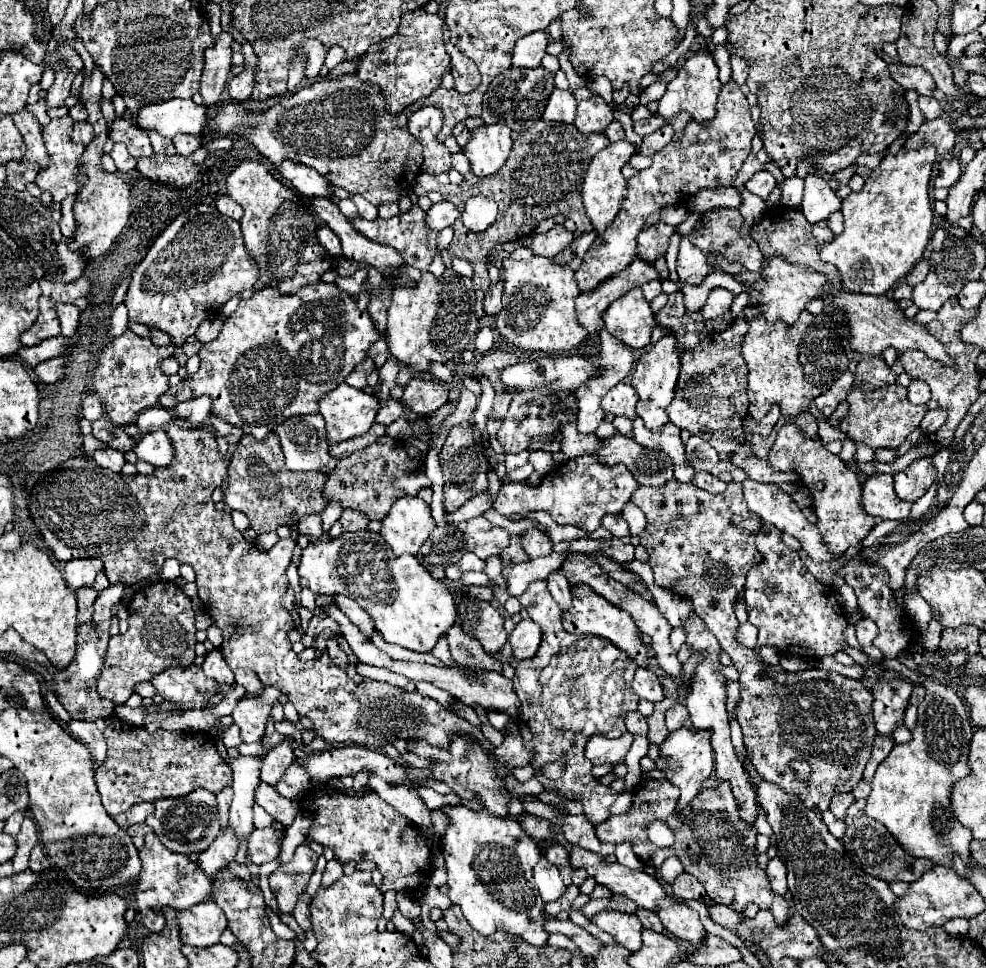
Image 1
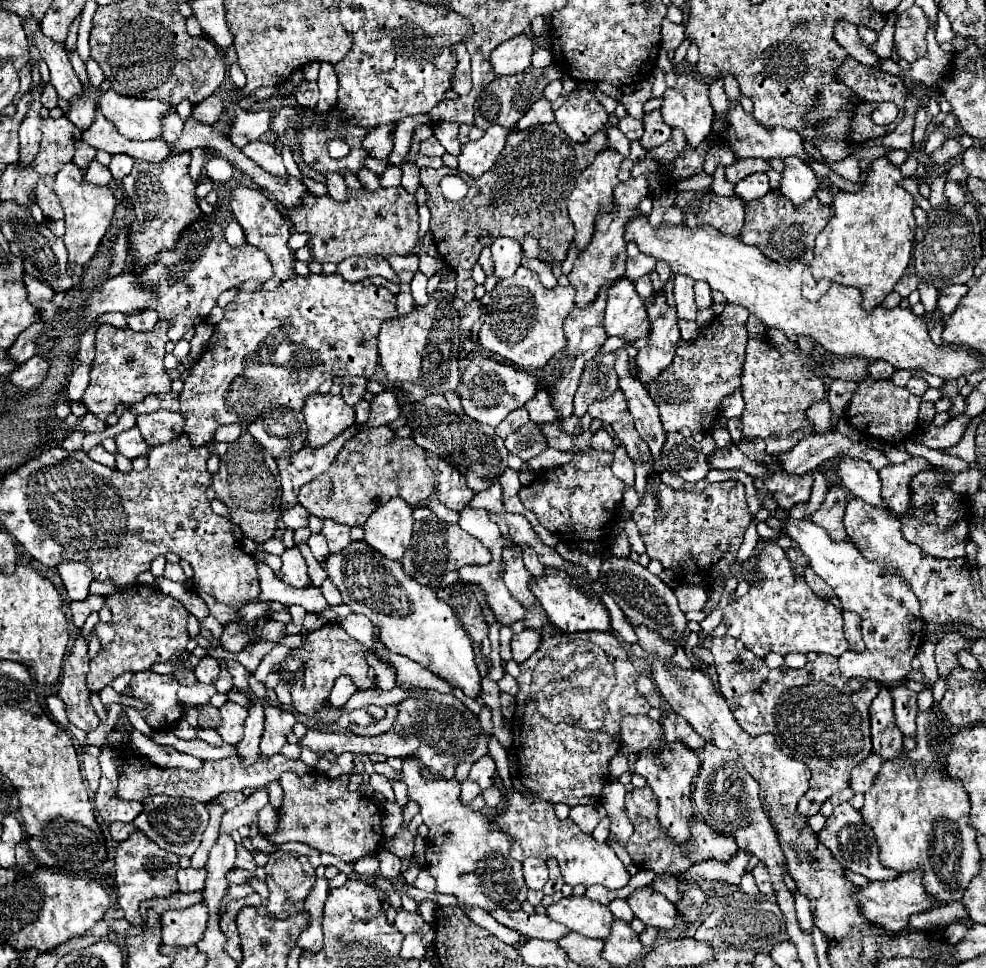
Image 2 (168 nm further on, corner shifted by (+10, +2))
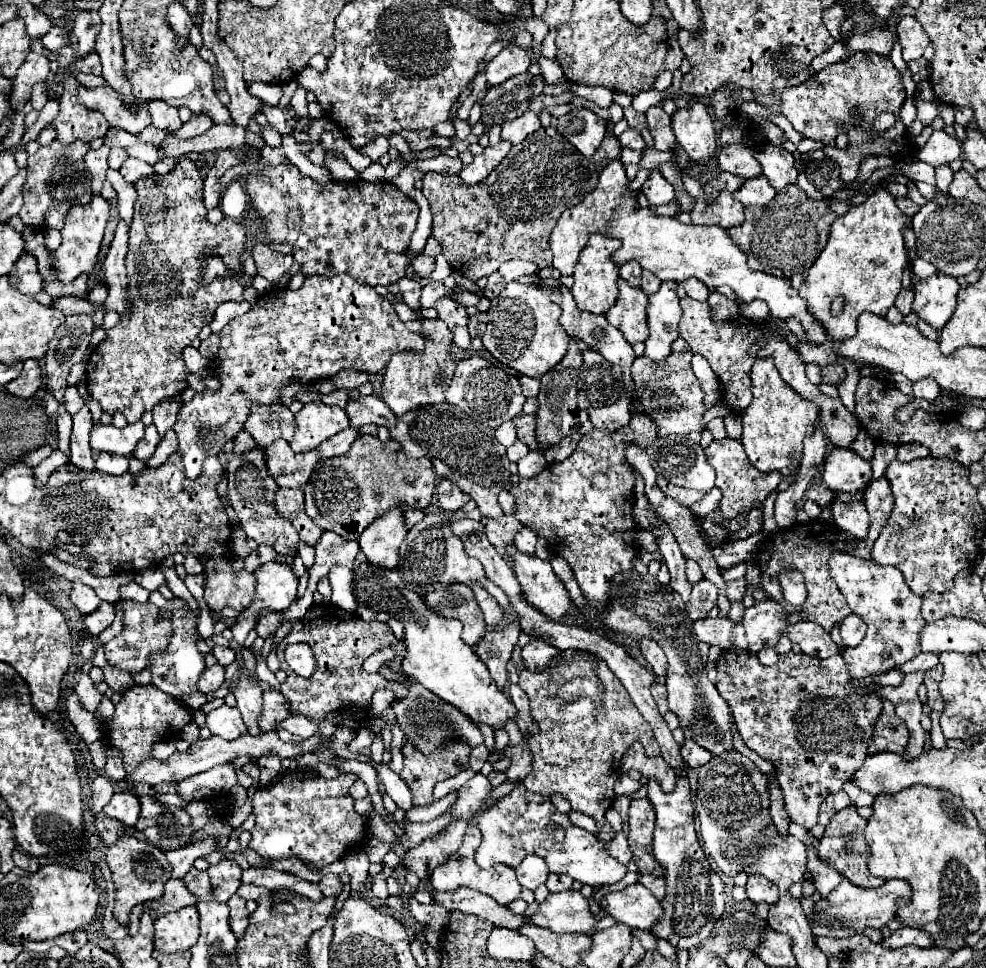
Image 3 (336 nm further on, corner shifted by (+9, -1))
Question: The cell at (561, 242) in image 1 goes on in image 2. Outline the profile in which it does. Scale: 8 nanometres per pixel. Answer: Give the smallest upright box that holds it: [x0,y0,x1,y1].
[491,238,521,278]

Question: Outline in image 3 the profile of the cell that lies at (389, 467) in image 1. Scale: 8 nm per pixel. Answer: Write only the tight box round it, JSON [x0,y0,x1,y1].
[304,435,434,539]

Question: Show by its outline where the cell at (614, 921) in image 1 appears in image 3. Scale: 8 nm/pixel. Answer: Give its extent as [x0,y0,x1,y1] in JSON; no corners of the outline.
[532,891,598,933]

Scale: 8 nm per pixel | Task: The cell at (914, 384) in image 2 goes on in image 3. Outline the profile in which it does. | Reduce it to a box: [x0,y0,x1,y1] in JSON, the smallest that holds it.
[914,379,940,401]

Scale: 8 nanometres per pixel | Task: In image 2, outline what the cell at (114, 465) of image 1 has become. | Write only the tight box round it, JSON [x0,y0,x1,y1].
[89,444,115,468]

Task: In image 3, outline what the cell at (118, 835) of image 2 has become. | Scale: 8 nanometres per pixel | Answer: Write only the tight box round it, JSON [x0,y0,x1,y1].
[96,817,124,843]

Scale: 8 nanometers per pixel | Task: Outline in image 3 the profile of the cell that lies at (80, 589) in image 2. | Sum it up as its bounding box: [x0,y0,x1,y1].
[70,583,102,615]

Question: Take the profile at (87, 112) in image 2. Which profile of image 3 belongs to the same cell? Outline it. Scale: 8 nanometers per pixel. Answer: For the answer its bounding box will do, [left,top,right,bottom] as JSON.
[52,77,110,143]

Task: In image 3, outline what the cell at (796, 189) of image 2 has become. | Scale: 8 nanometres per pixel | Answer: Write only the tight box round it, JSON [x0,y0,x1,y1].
[754,145,796,191]

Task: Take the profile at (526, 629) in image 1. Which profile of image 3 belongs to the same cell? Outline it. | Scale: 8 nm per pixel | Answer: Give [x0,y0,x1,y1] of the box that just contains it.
[522,639,560,671]

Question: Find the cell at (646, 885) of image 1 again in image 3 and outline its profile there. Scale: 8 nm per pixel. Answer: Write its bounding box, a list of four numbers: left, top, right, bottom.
[474,783,628,887]

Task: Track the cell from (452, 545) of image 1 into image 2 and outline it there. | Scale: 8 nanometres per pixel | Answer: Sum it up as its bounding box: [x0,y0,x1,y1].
[401,516,491,588]

